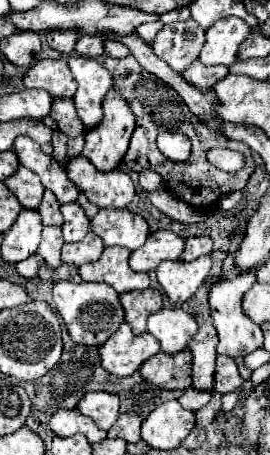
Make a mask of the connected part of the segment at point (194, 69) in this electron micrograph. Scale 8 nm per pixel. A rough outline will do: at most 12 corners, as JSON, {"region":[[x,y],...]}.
{"region":[[200,61],[184,79],[200,91],[212,89],[228,75],[228,67],[206,67]]}

